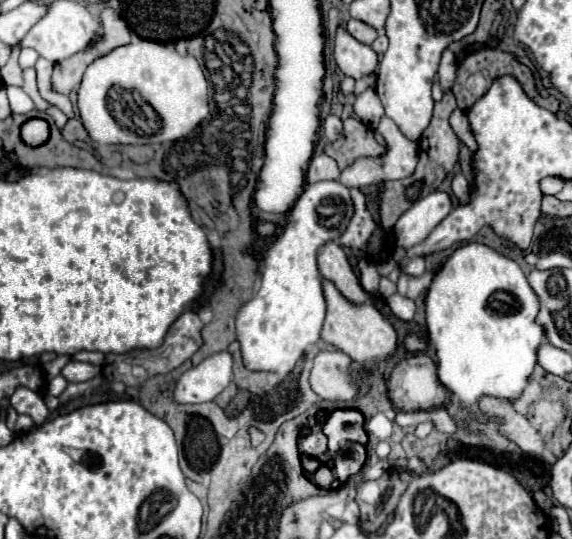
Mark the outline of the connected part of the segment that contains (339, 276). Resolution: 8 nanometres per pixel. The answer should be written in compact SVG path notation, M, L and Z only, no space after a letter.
M328 241L320 247L318 269L320 269L320 275L324 279L330 279L348 301L352 301L352 303L366 301L368 293L362 289L358 277L354 275L344 249L340 245L336 245L334 241Z

